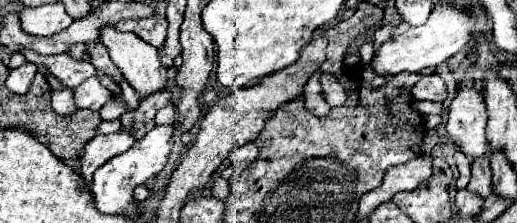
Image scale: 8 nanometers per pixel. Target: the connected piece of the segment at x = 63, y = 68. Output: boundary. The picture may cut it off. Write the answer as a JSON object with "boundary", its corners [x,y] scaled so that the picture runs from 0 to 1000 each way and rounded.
{"boundary":[[[44,224],[41,242],[44,242],[56,278],[64,278],[64,287],[72,287],[72,296],[79,296],[79,305],[91,305],[91,323],[99,323],[99,332],[103,332],[110,359],[118,359],[130,395],[145,395],[145,386],[153,386],[161,359],[168,359],[172,341],[188,341],[191,368],[195,368],[203,395],[222,395],[222,430],[234,430],[234,422],[238,422],[234,386],[219,386],[215,341],[188,332],[176,278],[141,269],[141,260],[130,251],[130,242],[75,251],[72,233],[60,233],[60,224]]]}

